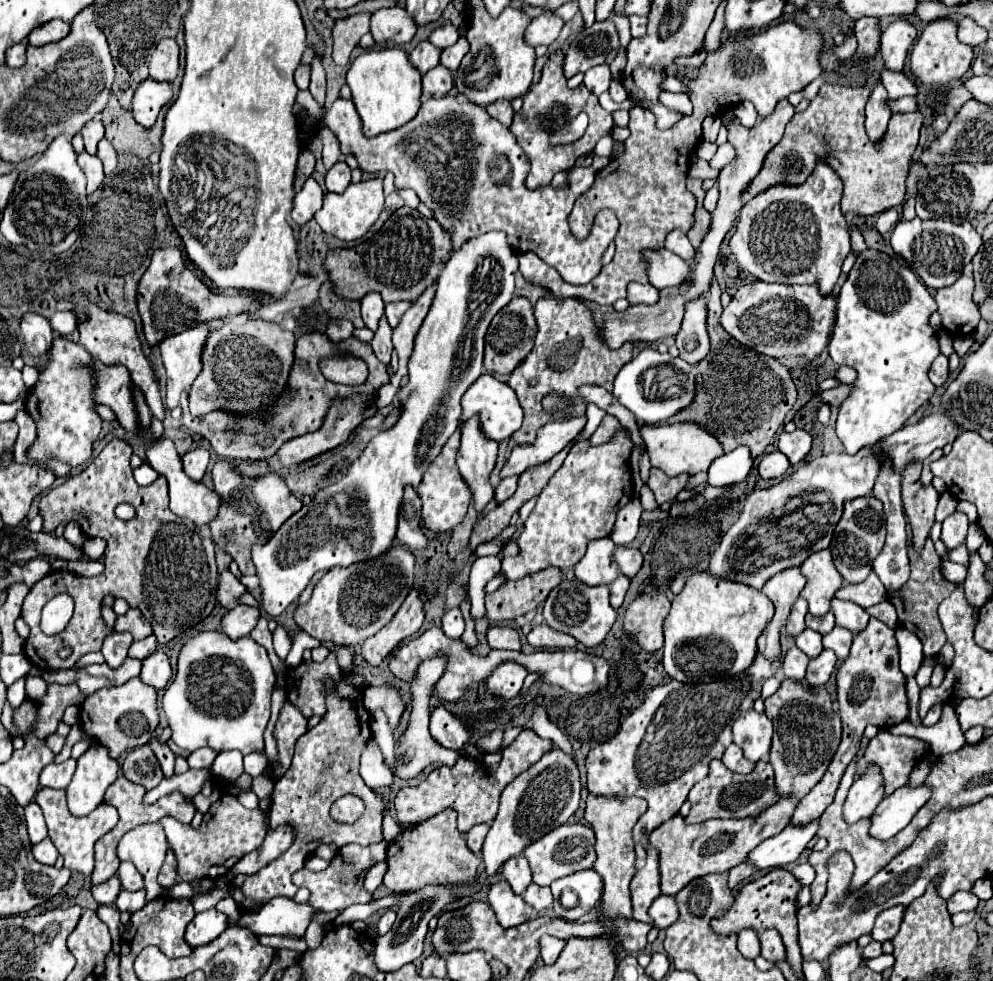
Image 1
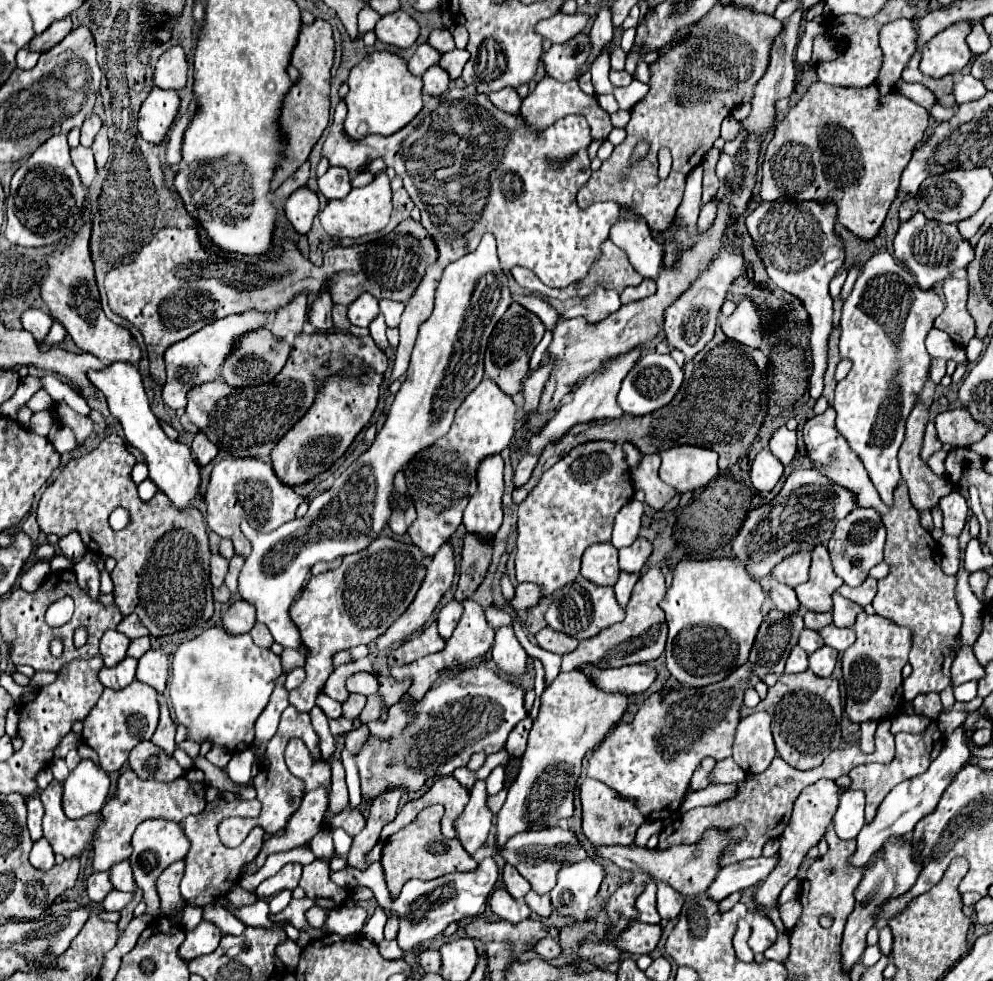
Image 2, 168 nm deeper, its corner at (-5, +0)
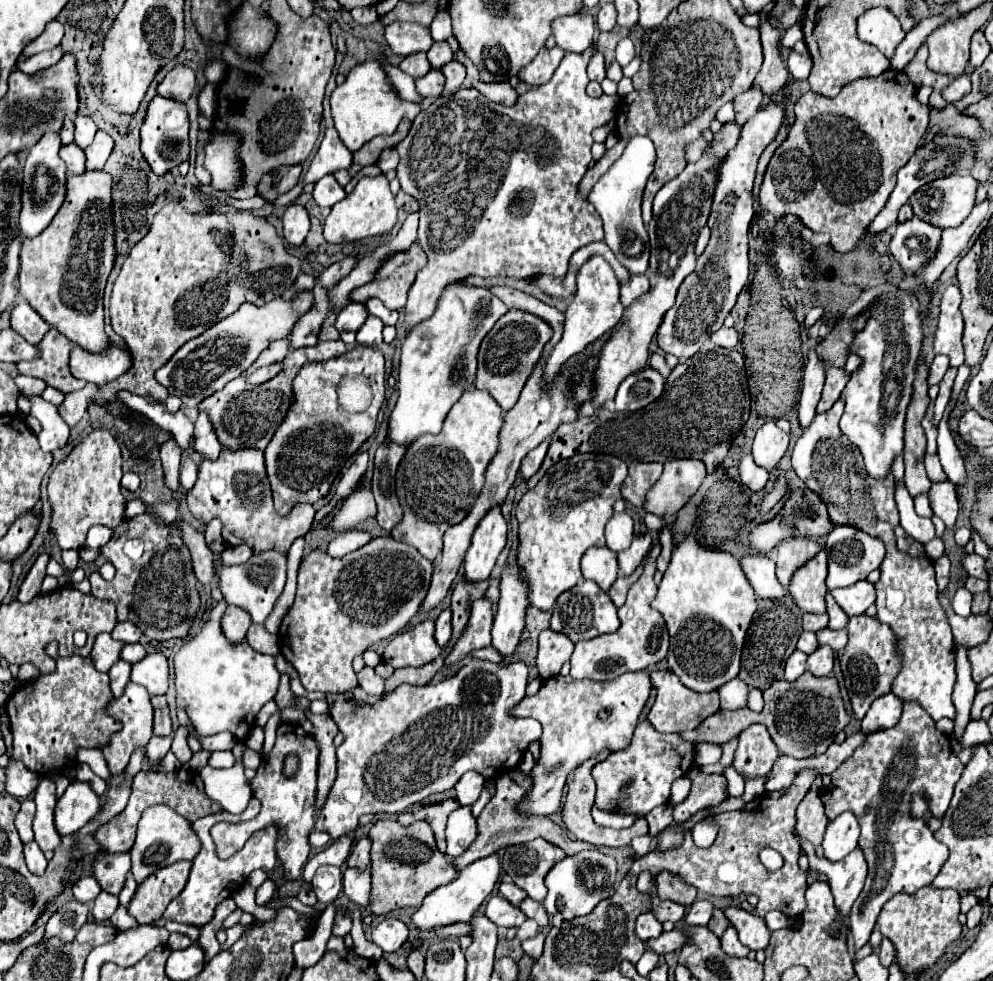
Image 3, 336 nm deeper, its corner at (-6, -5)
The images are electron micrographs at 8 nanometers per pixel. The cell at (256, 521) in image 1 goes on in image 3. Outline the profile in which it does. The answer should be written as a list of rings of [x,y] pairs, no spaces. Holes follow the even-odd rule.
[[[223,448],[215,462],[203,460],[199,466],[199,478],[187,492],[187,504],[191,514],[203,524],[209,524],[213,518],[221,520],[223,540],[229,546],[243,542],[253,552],[263,552],[273,546],[277,546],[279,550],[289,550],[297,536],[305,536],[309,532],[315,516],[311,504],[293,506],[285,516],[275,510],[261,450],[231,452]]]

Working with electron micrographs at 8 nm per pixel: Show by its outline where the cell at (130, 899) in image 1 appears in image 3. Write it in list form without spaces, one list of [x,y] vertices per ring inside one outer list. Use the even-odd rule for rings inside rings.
[[[101,892],[97,896],[97,900],[93,902],[93,918],[97,922],[105,922],[113,916],[113,912],[117,910],[119,906],[119,898],[113,896],[113,894],[107,894],[107,892]]]

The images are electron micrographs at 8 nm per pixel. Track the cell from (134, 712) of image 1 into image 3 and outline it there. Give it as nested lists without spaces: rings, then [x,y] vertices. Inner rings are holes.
[[[129,682],[129,686],[123,692],[123,696],[117,698],[117,700],[111,700],[105,706],[105,712],[109,716],[113,716],[115,720],[119,720],[121,726],[123,726],[119,732],[115,732],[109,738],[109,742],[105,746],[101,746],[101,752],[103,752],[105,760],[107,760],[107,766],[109,766],[111,774],[121,774],[125,770],[131,754],[135,752],[135,748],[143,748],[151,740],[151,736],[153,736],[153,706],[151,706],[149,698],[151,696],[143,686],[139,686],[135,682]]]

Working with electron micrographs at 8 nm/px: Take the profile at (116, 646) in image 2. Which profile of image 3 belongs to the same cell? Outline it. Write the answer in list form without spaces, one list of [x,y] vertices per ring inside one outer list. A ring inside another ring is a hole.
[[[99,634],[95,640],[95,646],[93,646],[93,652],[91,652],[91,660],[93,660],[95,668],[99,672],[107,672],[119,660],[123,646],[125,644],[113,640],[111,634]]]

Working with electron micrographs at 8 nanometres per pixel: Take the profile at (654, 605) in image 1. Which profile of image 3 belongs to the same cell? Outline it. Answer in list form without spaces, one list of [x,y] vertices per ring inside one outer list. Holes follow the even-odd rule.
[[[654,546],[647,560],[645,560],[645,566],[643,566],[643,574],[641,578],[631,586],[629,594],[627,594],[627,602],[619,608],[619,618],[621,618],[621,626],[617,632],[613,634],[603,634],[603,636],[597,636],[593,640],[587,640],[587,642],[577,642],[575,646],[575,652],[571,656],[571,678],[589,678],[589,680],[609,680],[609,678],[615,678],[615,676],[621,676],[625,672],[639,672],[639,670],[647,670],[649,666],[655,666],[659,664],[665,656],[667,656],[667,650],[669,650],[669,634],[667,634],[667,626],[661,618],[661,614],[657,610],[651,608],[651,602],[657,594],[657,584],[653,580],[655,576],[655,562],[657,562],[657,556],[661,552],[660,546]]]

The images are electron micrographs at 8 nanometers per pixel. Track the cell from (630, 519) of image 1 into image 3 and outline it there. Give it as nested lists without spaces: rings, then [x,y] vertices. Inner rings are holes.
[[[627,512],[613,514],[613,518],[605,526],[605,536],[607,536],[607,548],[613,552],[621,552],[629,548],[633,542],[633,518]]]

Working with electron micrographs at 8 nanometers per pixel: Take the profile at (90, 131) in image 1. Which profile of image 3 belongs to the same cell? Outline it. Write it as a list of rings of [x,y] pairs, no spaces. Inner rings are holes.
[[[77,116],[77,118],[75,118],[75,144],[85,150],[85,148],[93,142],[97,130],[99,130],[99,128],[97,128],[97,124],[95,124],[91,118],[87,118],[87,116]]]

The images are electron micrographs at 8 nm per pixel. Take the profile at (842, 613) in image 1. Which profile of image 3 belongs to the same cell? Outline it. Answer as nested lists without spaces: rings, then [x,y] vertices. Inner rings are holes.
[[[831,594],[825,596],[827,598],[827,614],[829,614],[829,628],[831,630],[843,630],[849,622],[849,616],[843,612],[843,608],[833,600]]]

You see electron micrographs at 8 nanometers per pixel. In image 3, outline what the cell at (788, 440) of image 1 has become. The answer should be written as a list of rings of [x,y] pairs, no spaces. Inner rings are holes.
[[[767,422],[755,434],[753,458],[759,466],[763,466],[771,472],[777,468],[777,464],[785,456],[787,446],[789,446],[789,434],[779,430],[775,426],[775,422]]]

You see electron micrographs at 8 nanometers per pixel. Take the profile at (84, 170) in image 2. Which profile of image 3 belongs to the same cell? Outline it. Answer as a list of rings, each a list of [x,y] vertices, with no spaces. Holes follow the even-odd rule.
[[[69,144],[69,146],[63,146],[61,148],[61,158],[65,160],[65,164],[69,166],[69,172],[71,174],[83,174],[87,168],[85,168],[85,152],[77,146],[77,144]]]

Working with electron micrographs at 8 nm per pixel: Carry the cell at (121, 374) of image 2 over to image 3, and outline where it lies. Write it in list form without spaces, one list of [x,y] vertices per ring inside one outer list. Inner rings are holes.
[[[79,346],[71,352],[71,374],[75,378],[93,382],[97,386],[105,386],[107,382],[117,380],[125,372],[131,370],[131,354],[119,346],[111,346],[105,354],[89,354]]]

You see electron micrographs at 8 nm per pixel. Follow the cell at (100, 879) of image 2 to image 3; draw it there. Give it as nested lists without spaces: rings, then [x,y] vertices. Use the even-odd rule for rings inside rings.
[[[85,876],[73,884],[73,894],[83,904],[93,904],[93,900],[101,894],[101,886],[93,876]]]

